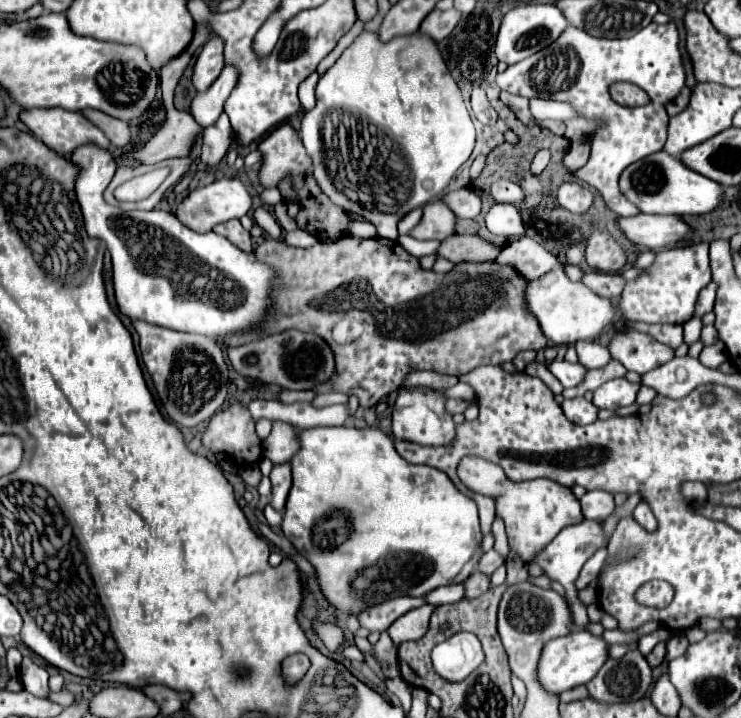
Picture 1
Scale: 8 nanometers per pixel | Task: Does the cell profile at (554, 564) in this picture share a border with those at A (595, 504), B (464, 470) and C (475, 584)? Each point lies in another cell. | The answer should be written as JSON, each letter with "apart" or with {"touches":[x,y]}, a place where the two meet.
{"A":{"touches":[593,519]},"B":{"touches":[556,535]},"C":"apart"}

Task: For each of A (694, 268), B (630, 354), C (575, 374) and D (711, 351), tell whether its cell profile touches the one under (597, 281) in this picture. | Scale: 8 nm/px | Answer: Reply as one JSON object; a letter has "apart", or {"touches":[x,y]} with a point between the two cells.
{"A":{"touches":[622,291]},"B":"apart","C":"apart","D":"apart"}

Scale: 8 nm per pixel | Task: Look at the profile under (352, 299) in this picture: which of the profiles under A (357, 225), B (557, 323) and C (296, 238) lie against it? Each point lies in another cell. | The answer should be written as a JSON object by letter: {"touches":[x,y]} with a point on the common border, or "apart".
{"A":{"touches":[362,238]},"B":{"touches":[533,315]},"C":{"touches":[297,246]}}

